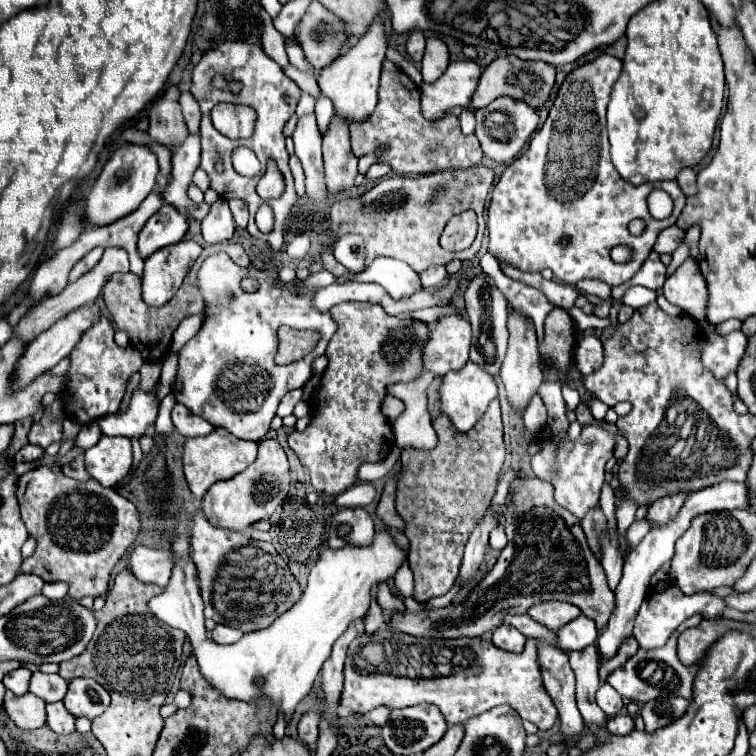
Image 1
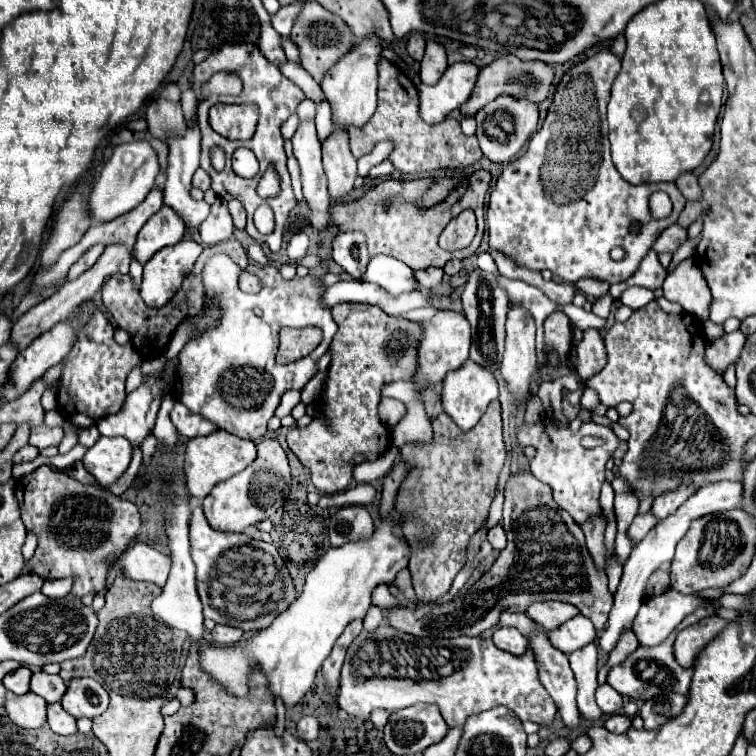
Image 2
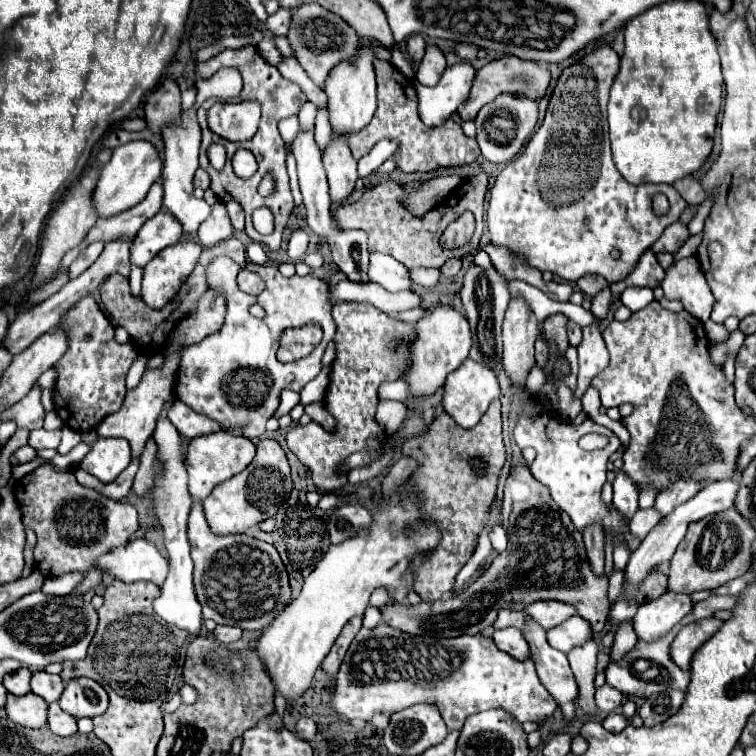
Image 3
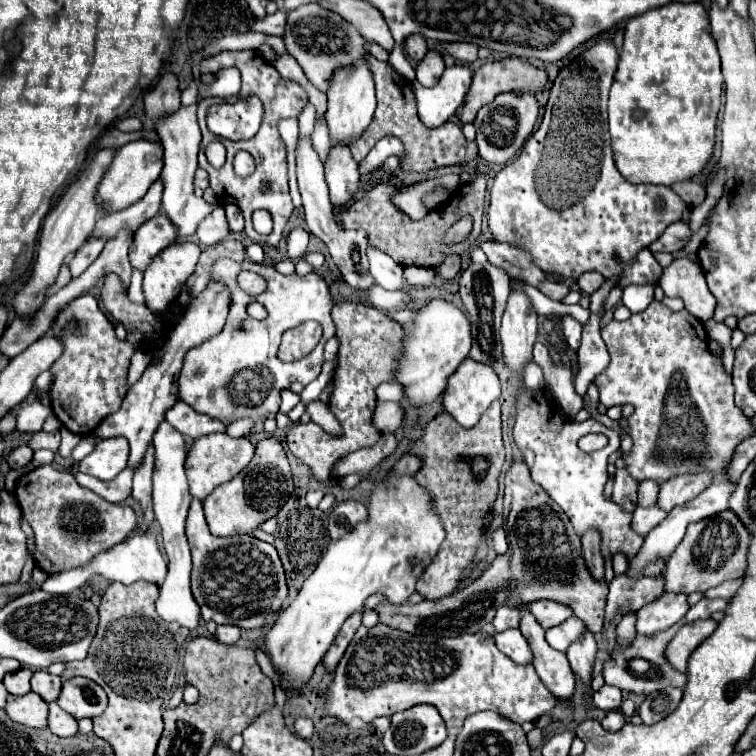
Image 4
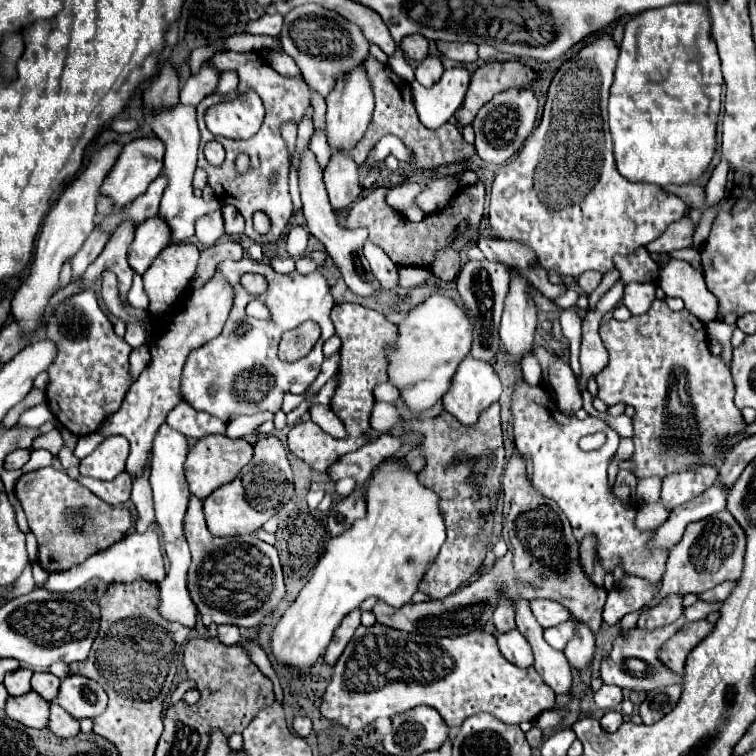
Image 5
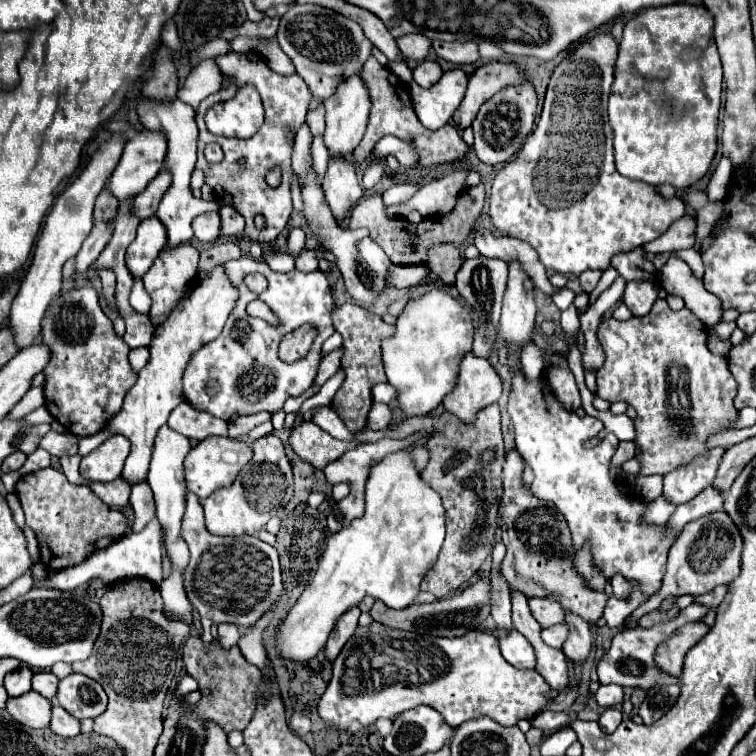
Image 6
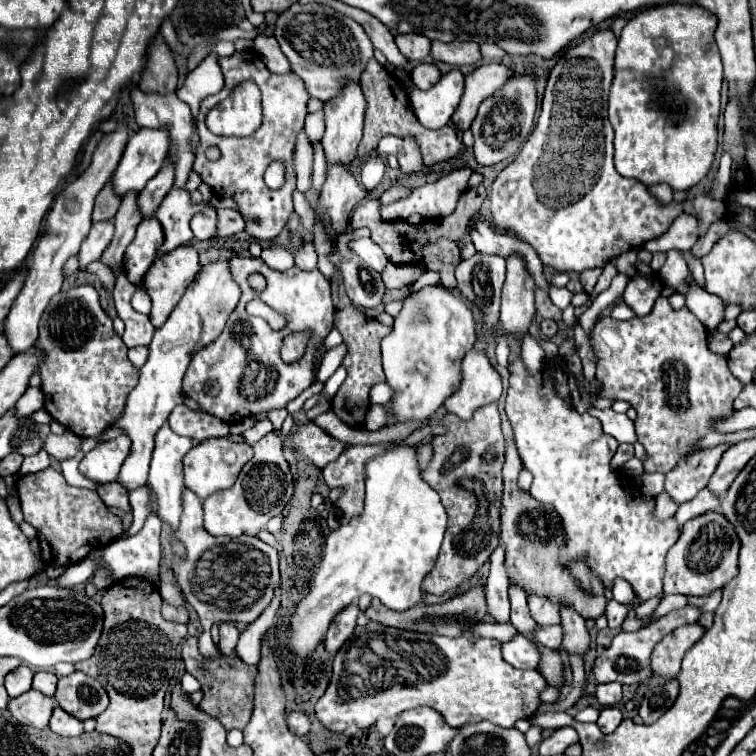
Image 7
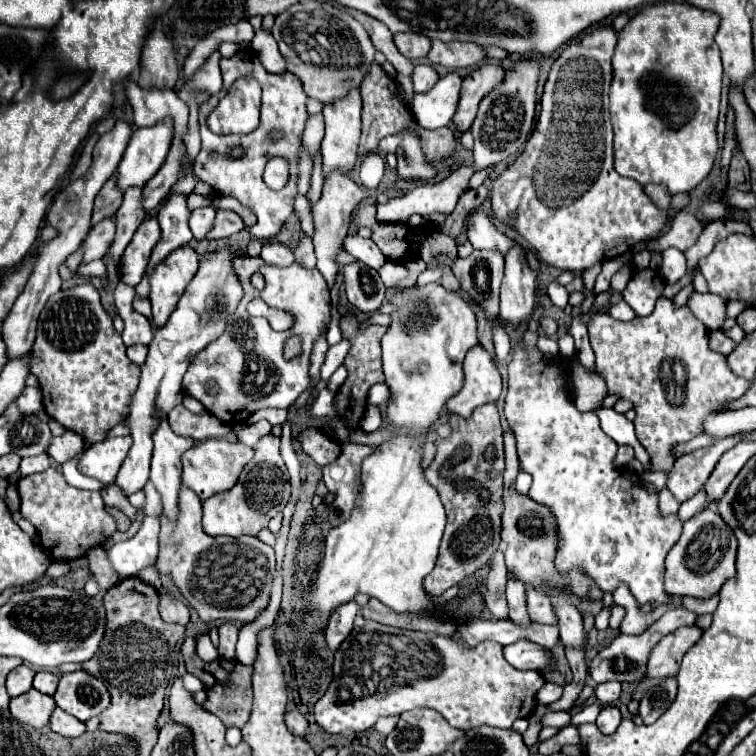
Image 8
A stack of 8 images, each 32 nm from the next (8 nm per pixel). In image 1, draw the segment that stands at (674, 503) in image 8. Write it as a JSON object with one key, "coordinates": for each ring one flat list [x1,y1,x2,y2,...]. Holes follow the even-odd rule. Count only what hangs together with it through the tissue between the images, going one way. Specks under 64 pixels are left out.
{"coordinates":[[642,518,642,520,634,520,632,526,630,526,628,532,626,532,626,538,628,538,628,542,630,542,630,548,634,548,634,546,648,534,650,528,652,528,650,520,646,520,646,518]]}

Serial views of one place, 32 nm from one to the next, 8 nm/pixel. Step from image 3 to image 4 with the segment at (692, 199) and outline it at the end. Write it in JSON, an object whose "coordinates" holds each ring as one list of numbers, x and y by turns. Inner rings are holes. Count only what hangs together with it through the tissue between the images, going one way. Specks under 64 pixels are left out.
{"coordinates":[[692,180,680,182,680,184,672,184,670,188,674,188,674,192,688,204,688,206,700,206,706,198,706,190,702,184,696,184]]}

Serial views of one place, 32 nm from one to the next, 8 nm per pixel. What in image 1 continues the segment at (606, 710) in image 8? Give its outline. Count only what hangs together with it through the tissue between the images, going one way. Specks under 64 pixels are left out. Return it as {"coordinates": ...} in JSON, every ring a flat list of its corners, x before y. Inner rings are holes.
{"coordinates":[[618,714,618,716,614,716,614,718,608,718,606,728,608,728,608,732,612,732,612,734,624,736,624,734,628,734,628,732,634,730,634,720,632,720,632,716,628,716,628,714]]}

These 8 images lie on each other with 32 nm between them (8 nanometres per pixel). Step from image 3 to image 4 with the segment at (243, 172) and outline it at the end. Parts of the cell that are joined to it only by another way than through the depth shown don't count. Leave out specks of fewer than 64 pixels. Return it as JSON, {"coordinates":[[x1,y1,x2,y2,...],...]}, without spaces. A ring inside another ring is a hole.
{"coordinates":[[238,152,234,158,234,170,238,176,248,176,248,172,252,172,252,156,248,156,248,152]]}

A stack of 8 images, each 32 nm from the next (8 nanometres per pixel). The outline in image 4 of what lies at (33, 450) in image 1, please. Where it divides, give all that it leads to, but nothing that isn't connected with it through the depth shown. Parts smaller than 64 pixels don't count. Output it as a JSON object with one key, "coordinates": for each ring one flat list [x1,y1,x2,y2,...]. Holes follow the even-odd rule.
{"coordinates":[[20,446,20,448,12,450,6,460,8,460,8,466,10,466,12,470,22,468,22,466,26,466,26,464,32,460,32,448,30,448,30,446]]}

